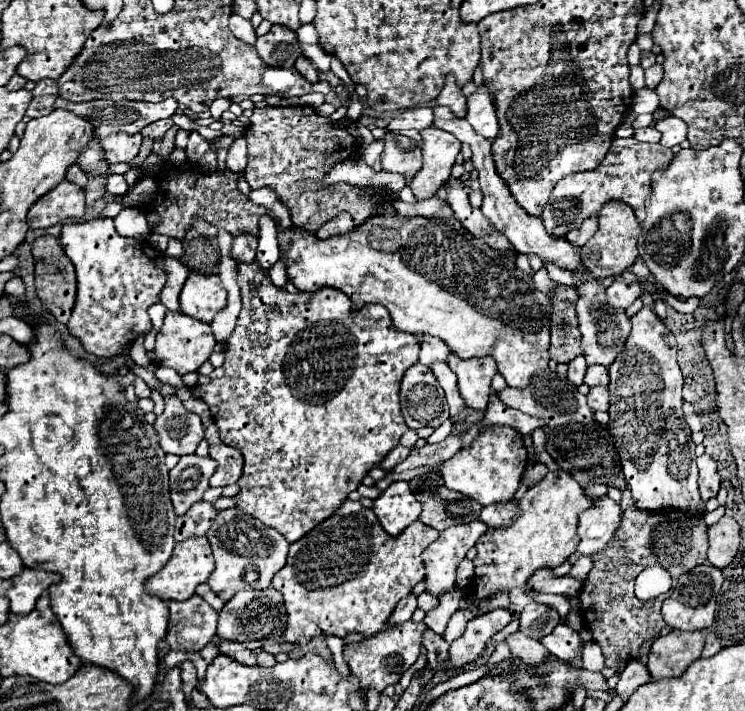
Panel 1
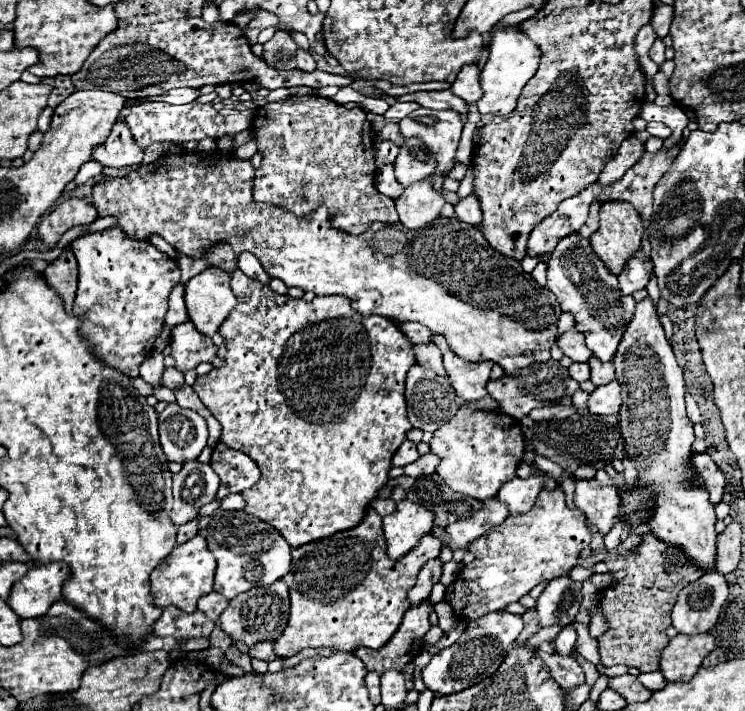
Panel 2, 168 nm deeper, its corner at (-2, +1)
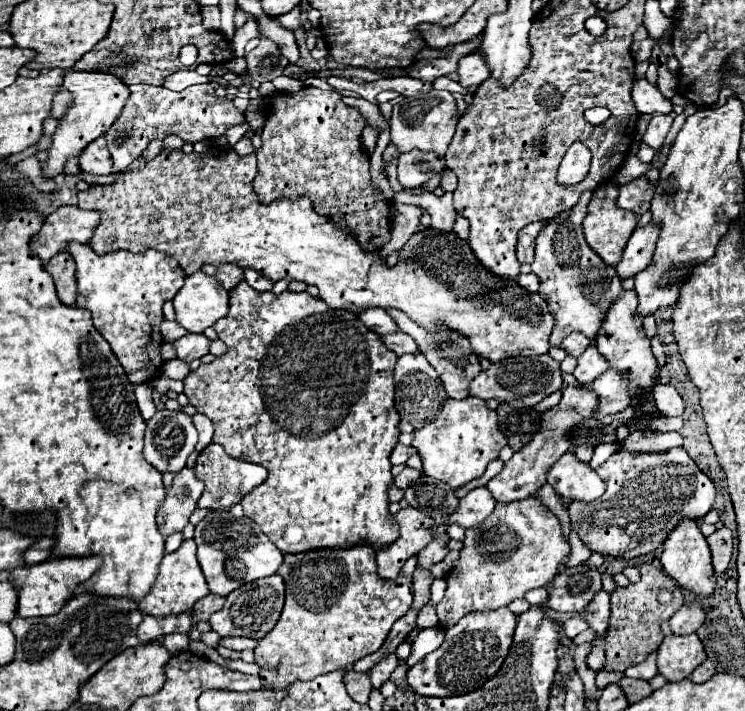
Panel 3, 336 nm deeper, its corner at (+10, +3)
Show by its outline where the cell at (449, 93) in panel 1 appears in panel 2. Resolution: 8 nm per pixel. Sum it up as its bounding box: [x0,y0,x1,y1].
[450,64,482,102]

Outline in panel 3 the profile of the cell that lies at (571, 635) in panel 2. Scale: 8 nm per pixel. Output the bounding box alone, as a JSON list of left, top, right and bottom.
[562,618,588,638]

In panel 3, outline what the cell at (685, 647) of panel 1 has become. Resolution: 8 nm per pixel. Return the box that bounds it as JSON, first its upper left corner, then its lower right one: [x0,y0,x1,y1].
[658,634,706,680]

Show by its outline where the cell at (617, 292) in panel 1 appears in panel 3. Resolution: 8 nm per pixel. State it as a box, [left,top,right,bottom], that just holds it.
[616,222,656,280]

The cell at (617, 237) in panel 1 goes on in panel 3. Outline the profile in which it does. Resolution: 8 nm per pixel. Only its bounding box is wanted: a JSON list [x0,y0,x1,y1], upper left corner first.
[582,184,636,266]

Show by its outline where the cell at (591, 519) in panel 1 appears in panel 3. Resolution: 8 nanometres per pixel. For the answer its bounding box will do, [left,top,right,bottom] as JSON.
[548,452,606,502]

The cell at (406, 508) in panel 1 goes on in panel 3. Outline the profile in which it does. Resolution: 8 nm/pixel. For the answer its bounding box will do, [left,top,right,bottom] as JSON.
[376,508,434,578]

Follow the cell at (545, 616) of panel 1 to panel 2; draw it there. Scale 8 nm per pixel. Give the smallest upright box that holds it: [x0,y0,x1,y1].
[536,576,582,626]

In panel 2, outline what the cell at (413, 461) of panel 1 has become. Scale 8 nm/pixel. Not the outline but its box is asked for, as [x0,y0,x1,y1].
[404,454,438,478]

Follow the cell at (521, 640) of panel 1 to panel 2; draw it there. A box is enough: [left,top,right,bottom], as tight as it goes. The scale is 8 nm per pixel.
[538,652,584,692]

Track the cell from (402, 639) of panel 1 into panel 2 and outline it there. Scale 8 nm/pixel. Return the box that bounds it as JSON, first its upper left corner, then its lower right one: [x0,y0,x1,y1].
[356,600,434,674]

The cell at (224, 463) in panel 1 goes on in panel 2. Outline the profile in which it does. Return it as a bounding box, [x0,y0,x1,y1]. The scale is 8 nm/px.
[210,442,260,500]

